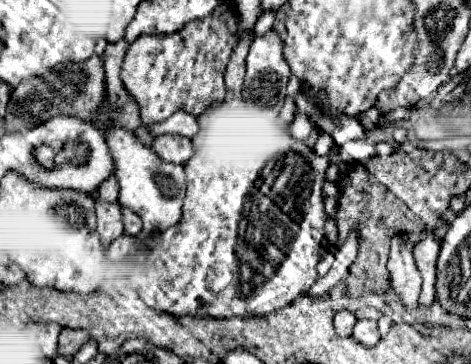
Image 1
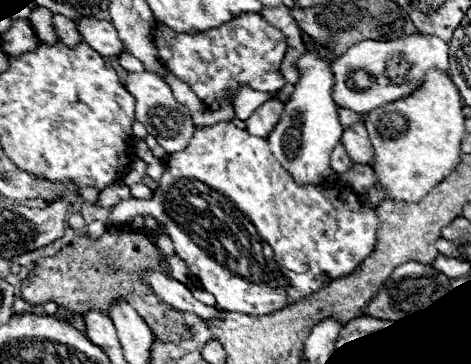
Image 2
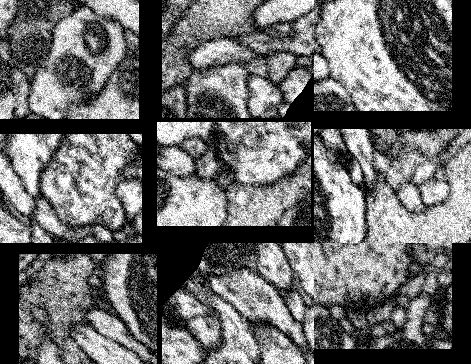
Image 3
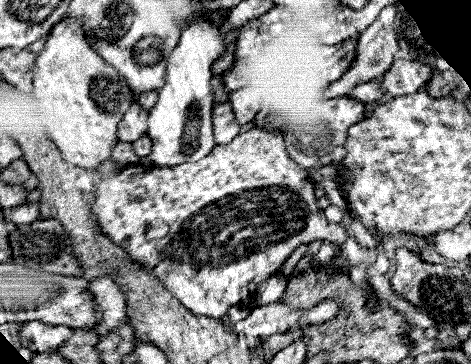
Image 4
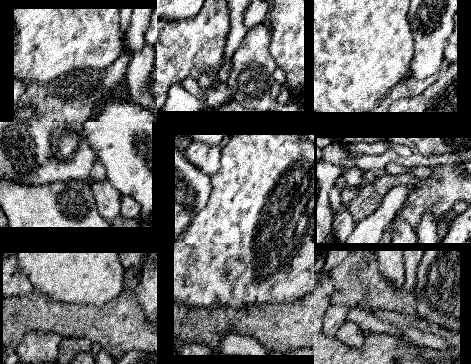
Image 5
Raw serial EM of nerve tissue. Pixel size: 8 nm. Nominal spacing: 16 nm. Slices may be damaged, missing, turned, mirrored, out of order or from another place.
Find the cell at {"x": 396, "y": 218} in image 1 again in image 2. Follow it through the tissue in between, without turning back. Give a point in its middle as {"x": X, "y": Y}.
{"x": 71, "y": 275}

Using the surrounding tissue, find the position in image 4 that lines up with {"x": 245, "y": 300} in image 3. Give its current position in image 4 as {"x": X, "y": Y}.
{"x": 374, "y": 39}

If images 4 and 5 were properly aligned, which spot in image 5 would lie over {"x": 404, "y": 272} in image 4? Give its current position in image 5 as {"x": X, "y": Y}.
{"x": 424, "y": 142}

